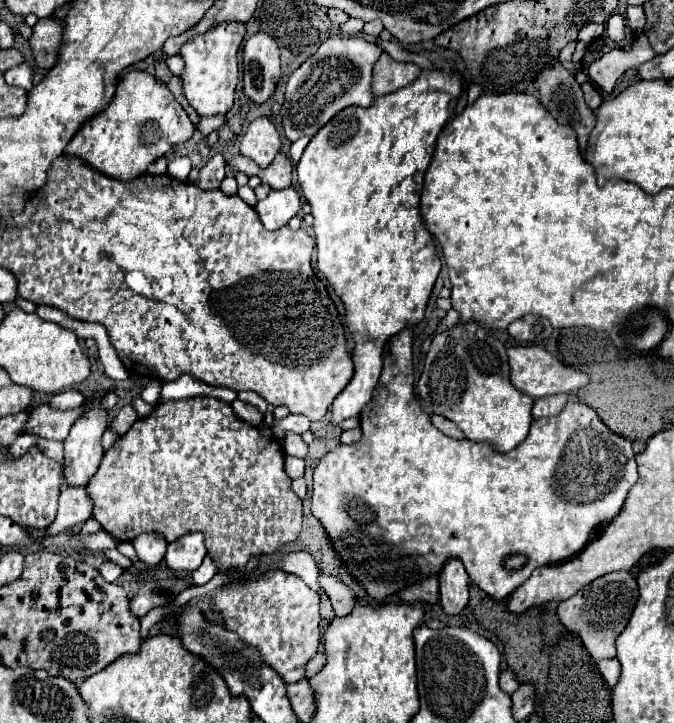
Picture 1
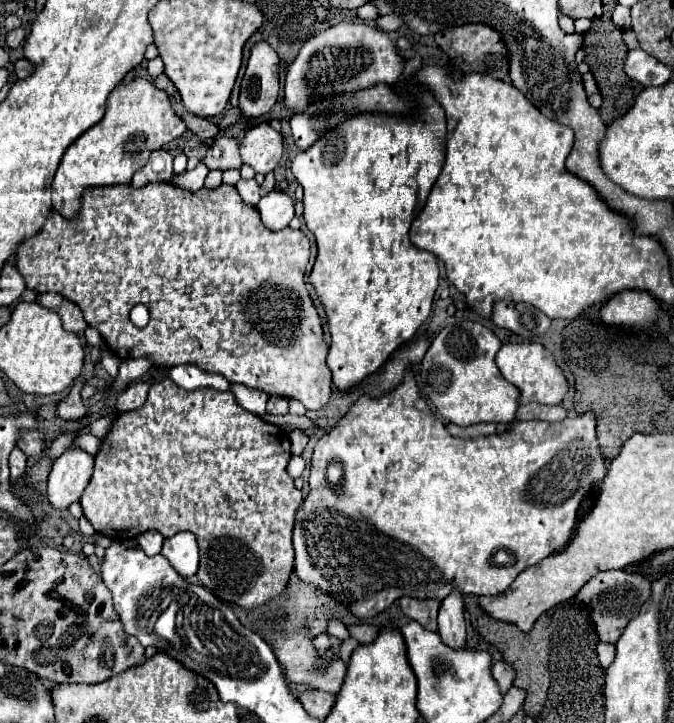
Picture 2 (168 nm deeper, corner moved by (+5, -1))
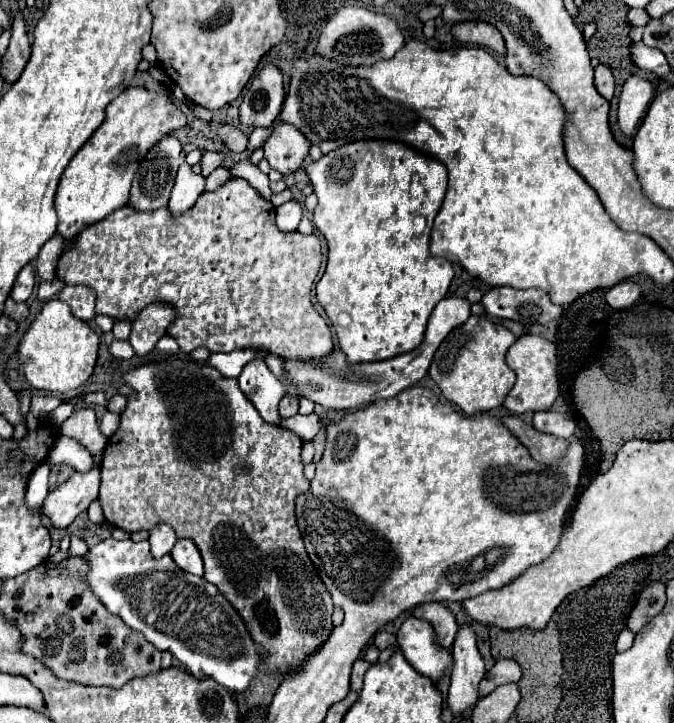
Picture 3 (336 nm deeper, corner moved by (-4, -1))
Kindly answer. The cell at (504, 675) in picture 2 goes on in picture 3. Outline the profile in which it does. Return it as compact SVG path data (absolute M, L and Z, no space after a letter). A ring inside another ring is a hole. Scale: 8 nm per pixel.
M499 659L483 677L479 683L479 695L485 697L497 687L505 683L517 683L521 679L521 667L513 659Z

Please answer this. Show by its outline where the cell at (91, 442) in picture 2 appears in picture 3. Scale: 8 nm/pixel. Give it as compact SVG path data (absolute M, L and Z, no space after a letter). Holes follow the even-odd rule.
M61 435L61 437L55 441L53 449L49 451L47 463L49 463L49 465L67 463L67 465L71 465L73 469L85 471L85 469L91 469L93 457L91 457L91 453L89 453L79 441Z

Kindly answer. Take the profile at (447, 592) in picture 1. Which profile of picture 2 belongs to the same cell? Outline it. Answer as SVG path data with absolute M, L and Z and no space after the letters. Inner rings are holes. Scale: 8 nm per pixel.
M450 593L438 613L438 633L442 641L452 649L466 647L466 625L464 625L464 599L460 593Z

